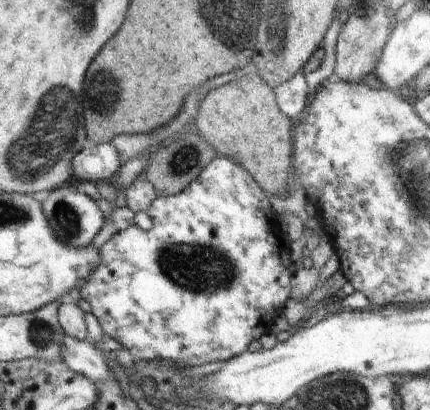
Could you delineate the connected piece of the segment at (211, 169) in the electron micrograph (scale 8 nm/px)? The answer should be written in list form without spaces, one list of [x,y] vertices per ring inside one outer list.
[[[217,155],[183,191],[170,196],[157,196],[152,201],[145,211],[153,223],[151,229],[146,231],[133,224],[127,229],[116,231],[111,239],[98,249],[101,261],[80,287],[82,299],[91,305],[90,312],[99,320],[106,337],[115,339],[125,349],[129,349],[135,360],[171,360],[179,365],[192,366],[230,360],[247,350],[251,341],[259,340],[262,335],[269,333],[275,318],[284,313],[284,303],[291,293],[289,281],[297,267],[290,258],[289,241],[283,233],[284,222],[273,209],[268,197],[269,195],[262,191],[251,174],[239,163],[225,155]]]

